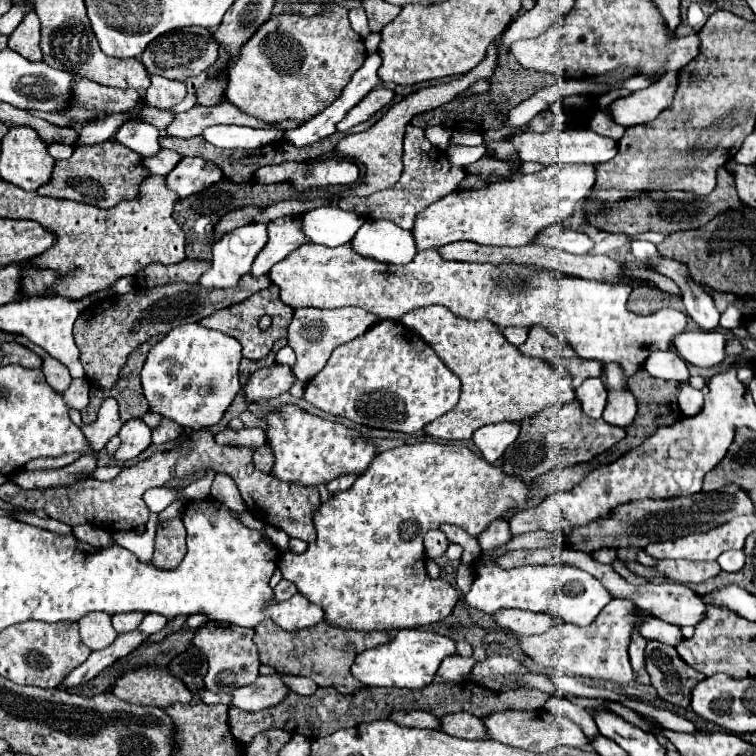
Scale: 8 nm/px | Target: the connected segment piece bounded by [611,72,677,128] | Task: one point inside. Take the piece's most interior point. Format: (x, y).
(642, 106)

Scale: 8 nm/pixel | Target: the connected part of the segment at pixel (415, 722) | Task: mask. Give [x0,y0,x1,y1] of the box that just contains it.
[391,712,441,728]

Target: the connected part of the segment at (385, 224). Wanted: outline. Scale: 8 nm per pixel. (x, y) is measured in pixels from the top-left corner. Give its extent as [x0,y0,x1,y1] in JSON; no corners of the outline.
[353,220,417,264]

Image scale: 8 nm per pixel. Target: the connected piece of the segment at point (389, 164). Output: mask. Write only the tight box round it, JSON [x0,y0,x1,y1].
[335,42,497,200]

